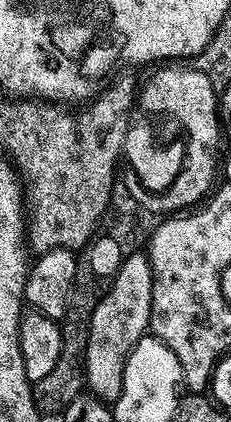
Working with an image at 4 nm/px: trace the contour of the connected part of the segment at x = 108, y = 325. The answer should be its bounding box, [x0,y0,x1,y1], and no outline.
[84,251,152,401]

